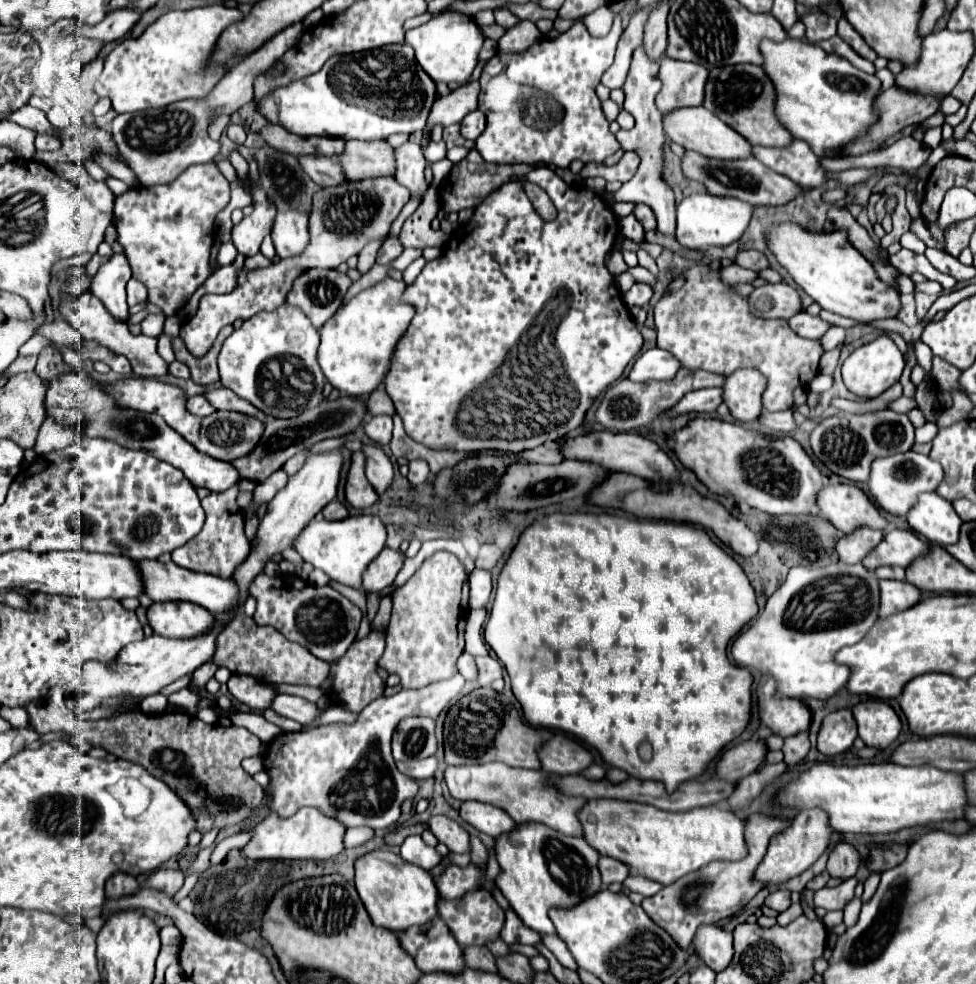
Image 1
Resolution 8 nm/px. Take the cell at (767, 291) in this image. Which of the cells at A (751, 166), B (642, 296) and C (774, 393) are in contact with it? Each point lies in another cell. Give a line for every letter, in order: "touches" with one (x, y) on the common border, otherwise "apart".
A: apart
B: apart
C: touches (762, 317)

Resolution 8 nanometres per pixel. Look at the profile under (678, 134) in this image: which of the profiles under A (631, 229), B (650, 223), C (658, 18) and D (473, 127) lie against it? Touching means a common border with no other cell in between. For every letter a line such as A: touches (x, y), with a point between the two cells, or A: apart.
A: apart
B: apart
C: apart
D: apart

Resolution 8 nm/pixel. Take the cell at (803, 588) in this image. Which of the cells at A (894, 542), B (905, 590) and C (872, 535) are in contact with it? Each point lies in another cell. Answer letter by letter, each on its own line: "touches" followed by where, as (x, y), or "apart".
A: touches (866, 567)
B: touches (879, 598)
C: touches (849, 563)

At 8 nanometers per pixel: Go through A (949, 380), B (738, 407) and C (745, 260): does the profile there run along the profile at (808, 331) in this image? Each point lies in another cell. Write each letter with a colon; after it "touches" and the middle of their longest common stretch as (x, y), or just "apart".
A: apart
B: apart
C: apart

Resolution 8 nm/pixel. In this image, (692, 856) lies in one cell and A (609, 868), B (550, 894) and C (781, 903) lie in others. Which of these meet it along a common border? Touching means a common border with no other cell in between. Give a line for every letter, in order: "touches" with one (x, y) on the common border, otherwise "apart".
A: touches (619, 860)
B: touches (591, 845)
C: apart

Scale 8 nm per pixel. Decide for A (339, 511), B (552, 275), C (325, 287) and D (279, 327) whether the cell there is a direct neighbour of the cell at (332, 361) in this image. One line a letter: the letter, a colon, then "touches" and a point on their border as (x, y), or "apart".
A: apart
B: touches (402, 334)
C: touches (329, 317)
D: touches (317, 356)

